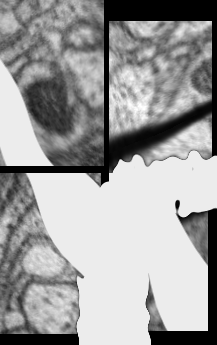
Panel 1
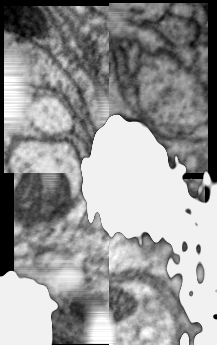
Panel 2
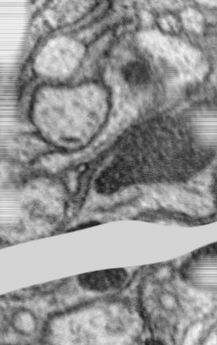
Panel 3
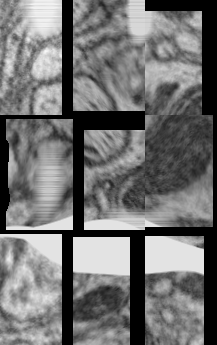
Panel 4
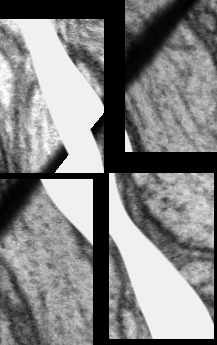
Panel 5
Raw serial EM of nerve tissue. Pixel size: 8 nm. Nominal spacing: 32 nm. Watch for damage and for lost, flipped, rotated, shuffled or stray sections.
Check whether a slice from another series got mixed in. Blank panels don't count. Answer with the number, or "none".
5

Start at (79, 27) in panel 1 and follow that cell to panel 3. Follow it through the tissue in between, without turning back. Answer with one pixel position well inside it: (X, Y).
(170, 23)

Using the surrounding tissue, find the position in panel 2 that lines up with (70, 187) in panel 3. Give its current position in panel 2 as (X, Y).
(134, 70)

